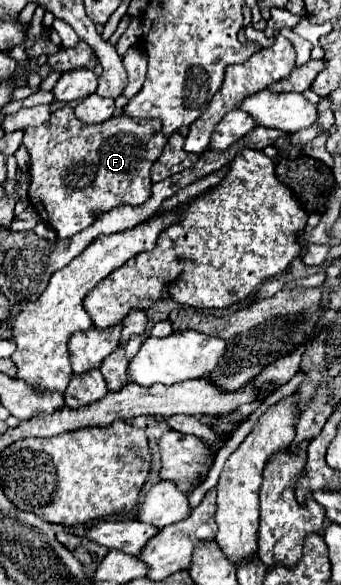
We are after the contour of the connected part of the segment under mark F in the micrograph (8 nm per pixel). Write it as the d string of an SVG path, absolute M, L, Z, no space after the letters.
M71 107L53 111L51 119L39 127L27 127L23 145L31 155L29 175L29 201L43 223L47 223L59 239L69 239L75 233L87 229L105 211L121 205L141 205L151 197L151 167L163 153L167 137L161 133L157 119L131 119L125 115L113 115L105 123L87 125L81 123Z

